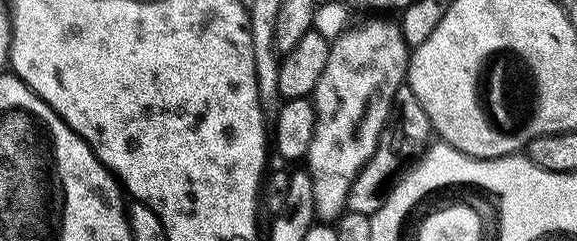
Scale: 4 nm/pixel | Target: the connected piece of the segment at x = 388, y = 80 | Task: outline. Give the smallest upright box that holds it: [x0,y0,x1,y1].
[304,16,412,220]

